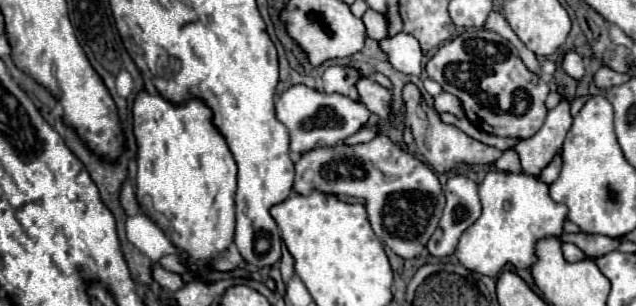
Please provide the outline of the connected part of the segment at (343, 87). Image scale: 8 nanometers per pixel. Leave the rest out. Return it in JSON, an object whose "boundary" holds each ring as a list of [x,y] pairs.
{"boundary":[[[330,66],[324,76],[322,76],[322,82],[324,82],[324,92],[332,94],[332,92],[338,92],[338,94],[344,94],[352,100],[358,100],[356,96],[356,80],[360,78],[360,74],[352,68],[344,68],[344,66]]]}

